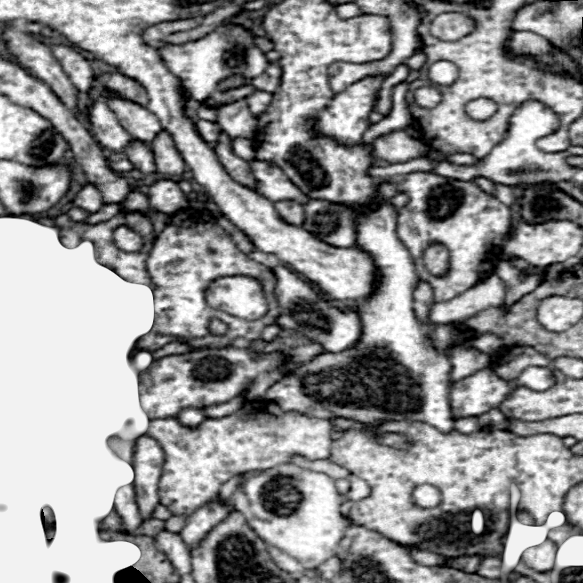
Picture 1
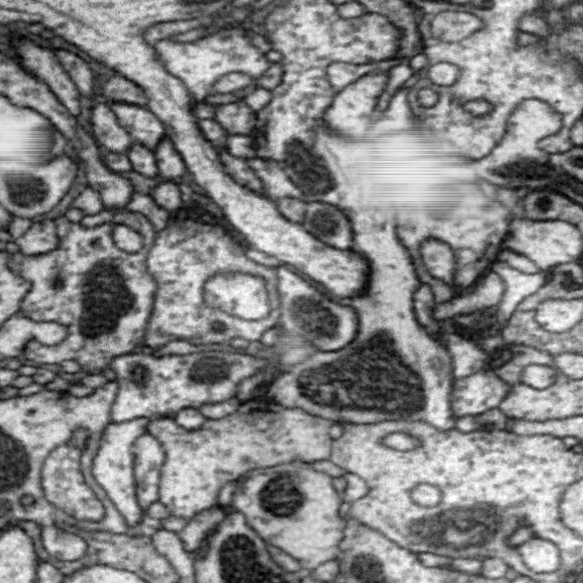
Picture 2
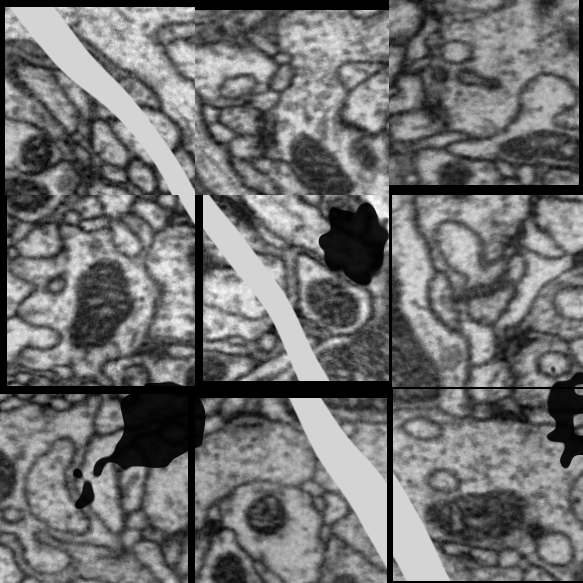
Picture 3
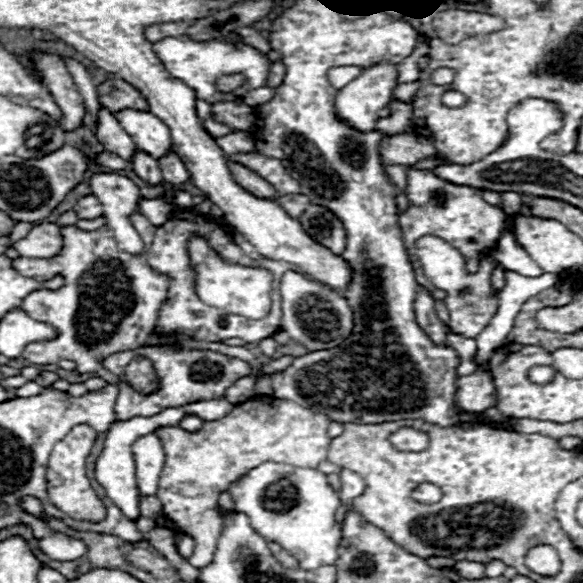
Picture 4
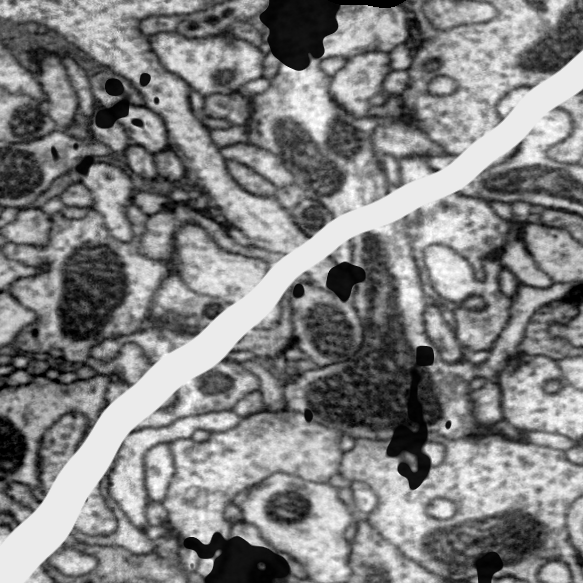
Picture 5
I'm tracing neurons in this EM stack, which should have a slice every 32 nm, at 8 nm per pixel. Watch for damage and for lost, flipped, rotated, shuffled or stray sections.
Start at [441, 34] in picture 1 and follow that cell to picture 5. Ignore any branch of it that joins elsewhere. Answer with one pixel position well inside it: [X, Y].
[443, 13]

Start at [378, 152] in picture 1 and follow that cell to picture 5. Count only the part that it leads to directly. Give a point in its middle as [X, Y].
[399, 140]

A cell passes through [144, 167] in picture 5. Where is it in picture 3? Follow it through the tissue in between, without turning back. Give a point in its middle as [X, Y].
[139, 174]

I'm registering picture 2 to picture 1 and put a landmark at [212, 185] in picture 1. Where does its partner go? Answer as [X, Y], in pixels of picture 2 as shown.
[212, 185]

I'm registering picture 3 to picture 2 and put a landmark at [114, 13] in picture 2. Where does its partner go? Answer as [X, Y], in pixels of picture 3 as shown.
[128, 12]

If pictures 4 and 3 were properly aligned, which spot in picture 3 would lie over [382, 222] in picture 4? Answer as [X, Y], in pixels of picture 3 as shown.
[398, 210]

